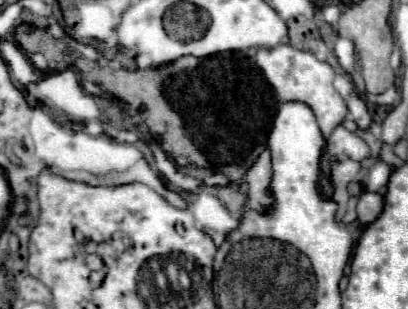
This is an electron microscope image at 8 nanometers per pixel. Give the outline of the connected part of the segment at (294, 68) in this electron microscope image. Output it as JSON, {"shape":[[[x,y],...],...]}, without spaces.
{"shape":[[[278,45],[278,47],[270,47],[270,49],[260,49],[256,53],[256,63],[264,71],[266,79],[275,89],[276,99],[302,101],[302,103],[310,105],[310,109],[314,111],[314,115],[318,119],[318,125],[320,125],[320,131],[322,131],[324,139],[328,139],[330,133],[346,117],[348,107],[346,107],[344,99],[340,97],[340,93],[332,85],[334,69],[328,63],[318,61],[312,53],[294,49],[290,45]]]}

